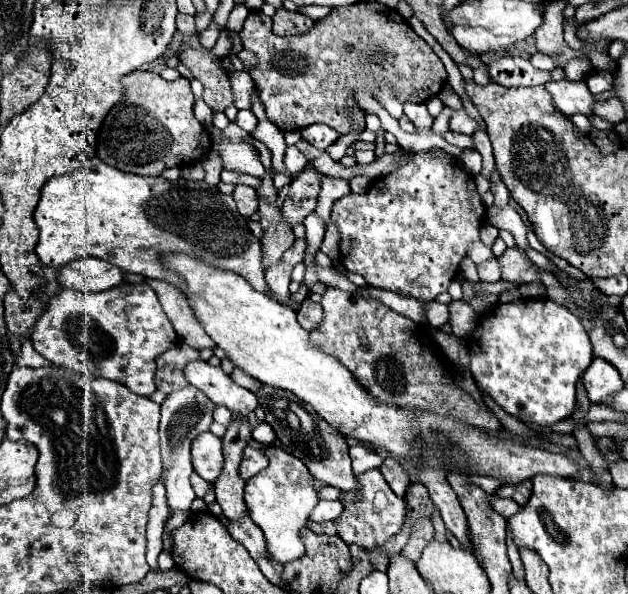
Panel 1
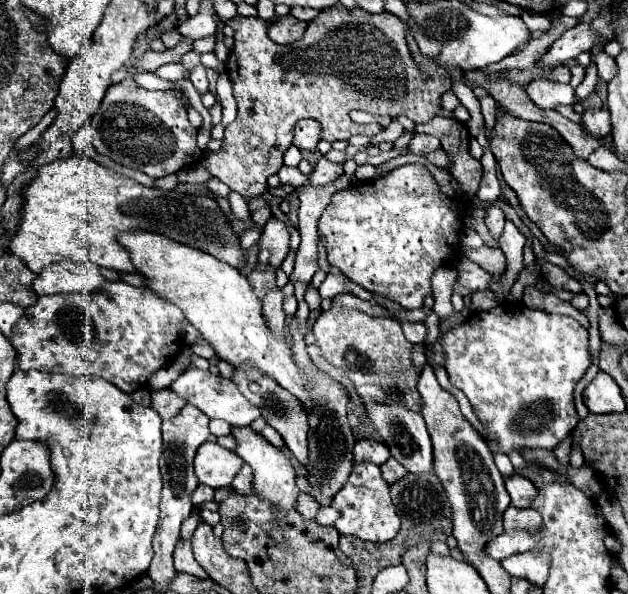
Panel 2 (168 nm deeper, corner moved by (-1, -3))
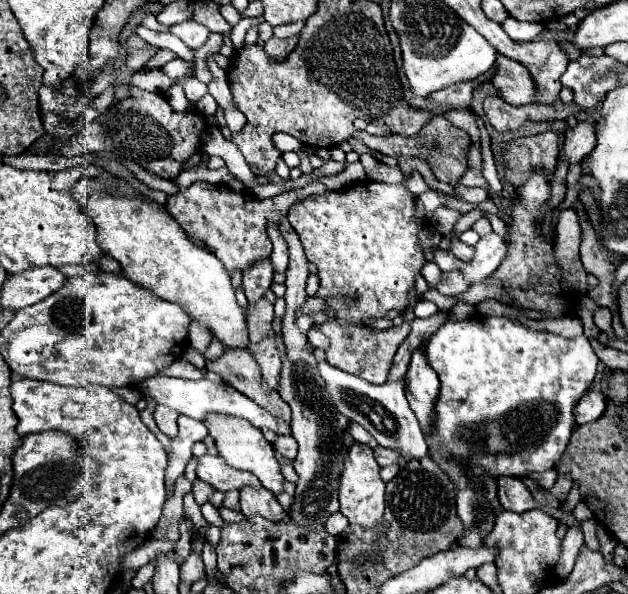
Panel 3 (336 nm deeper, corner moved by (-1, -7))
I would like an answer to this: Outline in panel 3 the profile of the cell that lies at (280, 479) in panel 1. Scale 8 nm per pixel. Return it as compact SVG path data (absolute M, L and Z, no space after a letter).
M212 414L204 420L204 424L208 426L208 432L210 436L216 440L216 448L218 448L218 454L230 464L230 466L236 466L240 470L248 470L252 472L260 484L274 492L274 494L280 494L284 490L284 476L282 476L282 470L280 470L280 462L276 460L274 456L274 448L272 444L266 442L266 438L262 436L262 432L248 424L246 420L240 420L240 418L232 418L232 416L220 416L220 414Z

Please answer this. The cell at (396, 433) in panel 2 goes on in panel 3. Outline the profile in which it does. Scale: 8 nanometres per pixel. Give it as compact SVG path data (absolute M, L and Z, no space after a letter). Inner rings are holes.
M322 362L318 364L320 374L324 376L326 384L328 384L328 392L332 396L334 406L338 408L338 412L342 412L344 416L348 416L348 420L356 420L360 426L364 426L380 446L388 446L388 448L398 448L402 452L400 458L400 466L406 466L410 460L416 458L424 458L428 454L428 446L424 442L424 434L418 426L416 414L412 412L406 394L404 394L404 380L398 382L386 382L382 386L374 386L366 380L360 380L358 376L346 374L338 368L332 368L330 364ZM370 412L376 412L382 418L382 426L374 426L374 422L370 420Z

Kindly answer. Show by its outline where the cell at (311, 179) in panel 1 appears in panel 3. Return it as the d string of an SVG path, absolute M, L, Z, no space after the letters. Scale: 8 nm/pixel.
M262 258L246 268L242 286L246 290L246 298L250 304L254 304L256 300L260 300L264 296L264 292L272 284L272 278L274 278L274 266L272 266L270 258Z

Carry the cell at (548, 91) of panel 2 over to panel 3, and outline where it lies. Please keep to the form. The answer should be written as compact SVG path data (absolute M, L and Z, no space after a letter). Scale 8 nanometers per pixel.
M500 54L496 60L496 74L492 76L492 82L498 88L500 96L512 106L526 106L538 102L538 88L532 74L516 60Z

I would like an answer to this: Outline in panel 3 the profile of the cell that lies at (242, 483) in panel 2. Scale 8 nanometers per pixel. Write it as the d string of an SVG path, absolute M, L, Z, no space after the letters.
M252 486L242 488L240 490L240 504L242 504L244 516L260 514L268 520L282 520L286 516L286 512L282 510L276 496L272 492L268 492L266 488L252 488Z

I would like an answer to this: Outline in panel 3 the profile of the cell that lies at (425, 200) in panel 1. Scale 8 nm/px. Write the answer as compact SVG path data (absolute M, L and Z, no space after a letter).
M358 182L354 186L348 186L344 190L338 190L338 192L326 192L326 194L320 194L320 196L310 196L298 204L294 204L290 210L288 210L288 220L290 224L294 226L294 230L298 232L300 236L300 242L304 244L304 250L306 250L306 258L310 262L314 262L318 266L318 276L320 276L320 290L318 290L318 296L322 296L326 302L328 302L328 316L332 318L332 312L354 312L356 318L350 318L354 324L368 324L370 318L384 318L386 312L390 310L398 310L398 312L404 312L410 304L410 288L414 288L416 284L416 278L420 276L420 270L422 266L426 264L426 258L424 258L424 250L418 242L418 232L424 228L422 222L418 222L416 218L416 196L408 190L406 182L400 182L400 184L382 184L382 182Z

